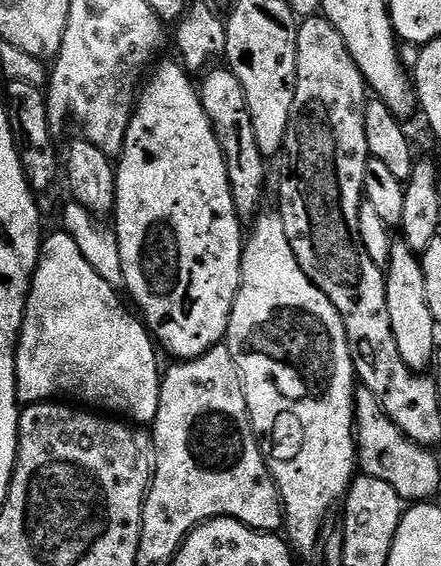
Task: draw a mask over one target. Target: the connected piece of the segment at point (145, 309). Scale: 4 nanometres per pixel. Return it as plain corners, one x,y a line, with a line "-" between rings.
178,59
162,60
154,65
142,85
123,150
117,156
113,227
130,303
137,309
156,345
182,362
196,360
227,339
229,318
241,278
245,228
233,206
225,158
199,100
196,81

